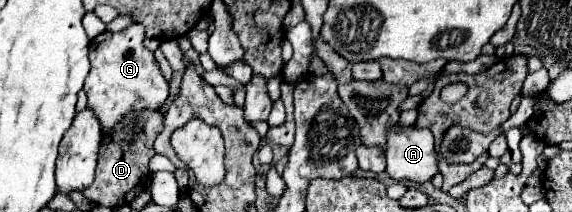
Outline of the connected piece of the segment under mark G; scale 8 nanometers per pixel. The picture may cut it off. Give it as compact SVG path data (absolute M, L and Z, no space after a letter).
M135 23L119 33L101 33L89 45L89 59L91 71L85 79L85 93L87 93L87 107L95 111L95 117L101 123L103 137L109 137L115 123L123 119L129 111L143 111L143 109L161 109L167 95L169 85L161 75L161 69L155 61L155 55L143 45L143 25Z

